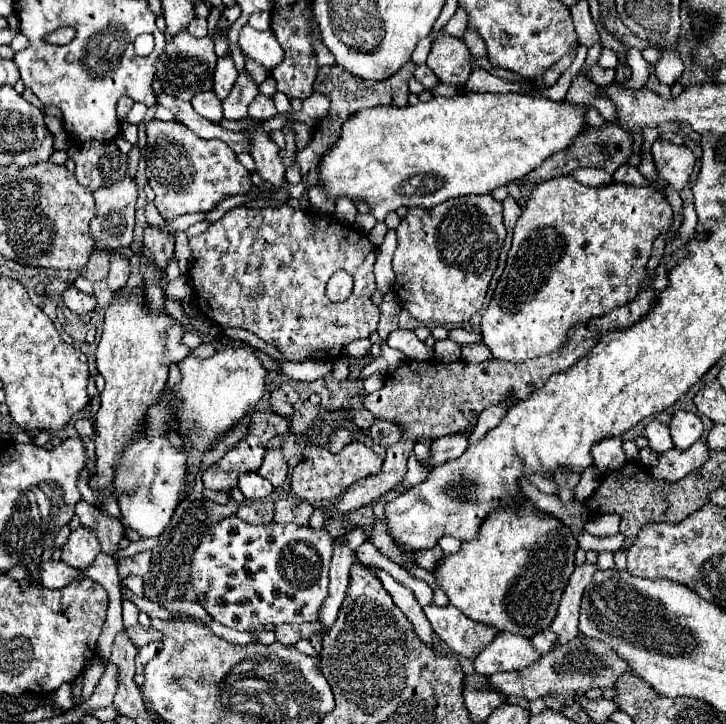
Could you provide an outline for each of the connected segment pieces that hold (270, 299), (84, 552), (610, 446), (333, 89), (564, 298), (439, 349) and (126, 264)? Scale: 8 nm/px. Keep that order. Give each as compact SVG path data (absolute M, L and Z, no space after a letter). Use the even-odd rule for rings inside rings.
M240 205L212 223L206 233L192 237L190 249L192 265L188 277L200 311L208 319L214 319L220 327L240 327L252 331L262 341L276 347L286 361L332 361L332 357L338 357L340 351L344 351L344 347L354 339L364 339L376 333L380 319L380 309L372 303L372 293L376 291L372 271L376 247L362 231L340 223L334 215L302 211L290 205ZM338 269L344 269L354 277L354 291L342 303L330 301L324 293L328 279Z
M78 527L76 531L70 533L68 541L62 547L62 561L68 563L70 567L84 569L88 567L96 555L100 553L100 543L90 527Z
M612 437L612 439L600 439L592 447L592 457L594 457L594 467L600 471L616 471L626 463L626 455L622 451L622 439Z
M408 61L396 75L392 75L392 77L388 77L384 81L366 81L366 79L354 77L348 71L340 69L338 65L318 69L314 91L324 93L324 95L330 97L330 111L328 111L328 115L324 119L318 121L318 125L314 129L314 135L312 135L312 141L308 143L308 147L298 151L298 155L296 155L296 161L298 161L300 169L302 169L302 175L306 177L306 185L318 185L318 177L316 177L318 159L334 145L334 141L338 139L338 131L342 129L342 123L346 121L346 117L354 115L356 111L360 111L364 107L378 107L378 105L406 107L408 105L408 95L410 95L408 79L414 75L414 69L416 69L416 63Z
M556 177L550 179L546 183L540 183L538 187L532 189L530 199L526 201L526 209L522 211L516 227L514 227L514 241L512 241L512 249L508 253L508 261L506 267L502 271L502 277L496 285L494 297L488 305L488 309L482 315L480 321L480 331L482 331L482 341L490 347L492 357L496 359L504 359L504 361L526 361L526 359L536 359L540 355L548 355L554 349L558 349L560 345L566 343L566 331L572 325L584 323L592 317L600 317L610 313L616 307L626 305L628 301L632 301L638 295L640 283L646 277L646 265L650 261L650 253L652 253L652 243L654 239L664 233L668 227L672 225L672 207L666 201L666 197L662 197L658 191L654 191L652 187L636 187L636 185L626 185L626 183L610 183L610 185L600 185L600 187L590 187L590 185L582 185L580 181L576 181L574 177Z
M448 337L444 341L436 341L436 345L434 345L434 357L438 361L458 361L460 359L460 345L454 343Z
M112 253L110 273L108 273L108 287L118 293L120 289L126 287L128 275L130 275L130 261L128 261L128 257L122 255L122 253Z

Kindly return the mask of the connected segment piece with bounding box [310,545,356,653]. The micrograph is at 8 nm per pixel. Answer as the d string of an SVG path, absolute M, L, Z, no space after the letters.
M336 545L334 547L334 557L330 563L330 585L328 585L328 599L324 601L324 607L320 609L320 631L316 631L310 639L310 645L316 649L316 653L322 651L322 637L324 633L332 627L332 623L336 621L336 613L346 597L346 589L350 583L350 567L356 561L356 555L344 547L344 545Z

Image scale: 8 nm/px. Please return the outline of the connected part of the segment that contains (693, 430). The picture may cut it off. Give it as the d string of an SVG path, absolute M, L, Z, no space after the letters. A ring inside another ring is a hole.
M682 409L672 415L672 421L670 421L668 427L670 427L670 435L672 435L676 449L688 449L704 433L702 419L694 413L682 411Z

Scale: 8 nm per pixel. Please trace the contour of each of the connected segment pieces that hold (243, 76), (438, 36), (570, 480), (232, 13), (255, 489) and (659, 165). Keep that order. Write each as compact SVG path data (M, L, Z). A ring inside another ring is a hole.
M244 71L238 73L238 79L228 93L228 99L224 99L224 117L226 119L244 119L248 117L248 105L258 95L258 83Z
M440 29L432 33L432 49L428 53L426 65L438 75L442 83L464 85L472 71L470 51L460 37L452 37Z
M560 467L560 471L554 473L554 481L556 481L558 487L560 487L558 499L560 499L562 503L572 501L572 489L578 485L580 477L582 477L580 473L576 473L576 471L566 471L566 467Z
M234 5L234 7L226 7L226 11L222 13L222 17L220 17L220 23L218 23L218 29L220 27L224 27L224 29L228 29L236 19L240 17L240 5Z
M256 471L240 475L238 487L246 499L264 499L274 491L274 487L264 477L260 477Z
M654 141L652 157L654 157L654 167L658 171L658 177L666 181L674 191L682 191L696 163L694 153L682 145Z

